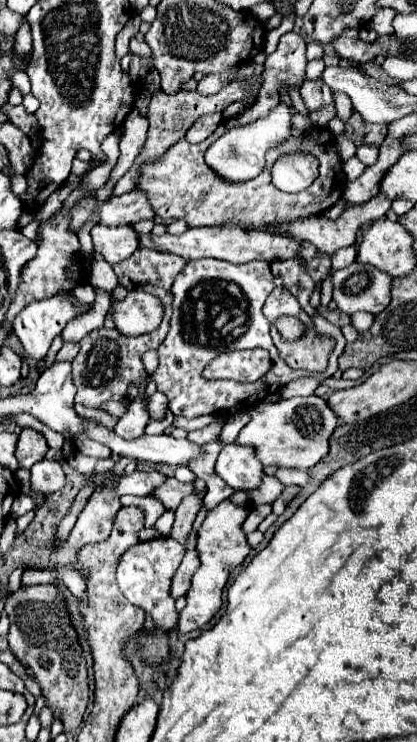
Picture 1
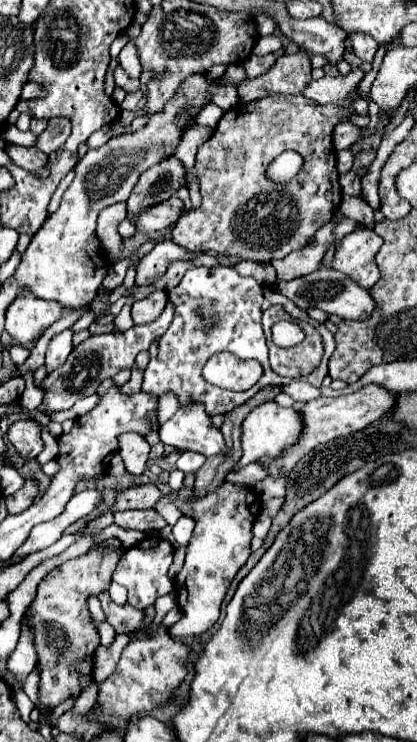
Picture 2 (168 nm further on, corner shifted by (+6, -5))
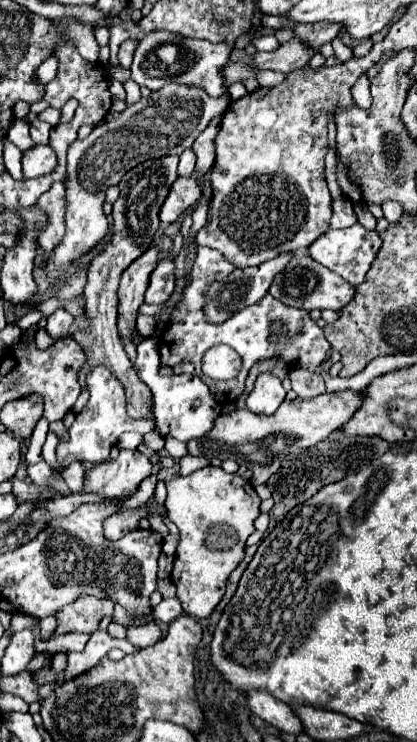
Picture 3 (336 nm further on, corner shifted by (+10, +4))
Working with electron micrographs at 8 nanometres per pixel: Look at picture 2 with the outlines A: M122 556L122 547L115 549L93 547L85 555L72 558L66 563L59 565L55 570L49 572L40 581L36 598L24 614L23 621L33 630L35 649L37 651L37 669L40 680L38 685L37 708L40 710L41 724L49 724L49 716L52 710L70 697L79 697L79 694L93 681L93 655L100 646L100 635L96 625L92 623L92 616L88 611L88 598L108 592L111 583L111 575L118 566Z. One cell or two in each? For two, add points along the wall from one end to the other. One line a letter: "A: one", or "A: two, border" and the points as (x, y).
A: one

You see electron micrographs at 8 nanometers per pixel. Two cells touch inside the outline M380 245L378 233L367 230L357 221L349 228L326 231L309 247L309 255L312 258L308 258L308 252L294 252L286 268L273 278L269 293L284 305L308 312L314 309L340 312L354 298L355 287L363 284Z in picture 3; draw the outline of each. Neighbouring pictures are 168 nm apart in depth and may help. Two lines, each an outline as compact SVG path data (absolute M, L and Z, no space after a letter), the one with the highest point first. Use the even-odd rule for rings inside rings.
M356 224L344 229L334 229L326 231L309 247L309 255L313 261L321 266L330 269L331 272L339 274L344 281L349 282L353 287L363 284L366 274L370 271L372 262L378 254L381 240L374 230L367 230L362 224Z
M296 250L286 268L273 278L269 293L284 305L301 308L308 312L314 309L320 309L320 311L331 309L340 312L354 298L356 288L344 281L339 274L331 272L312 258L308 258L308 252Z

